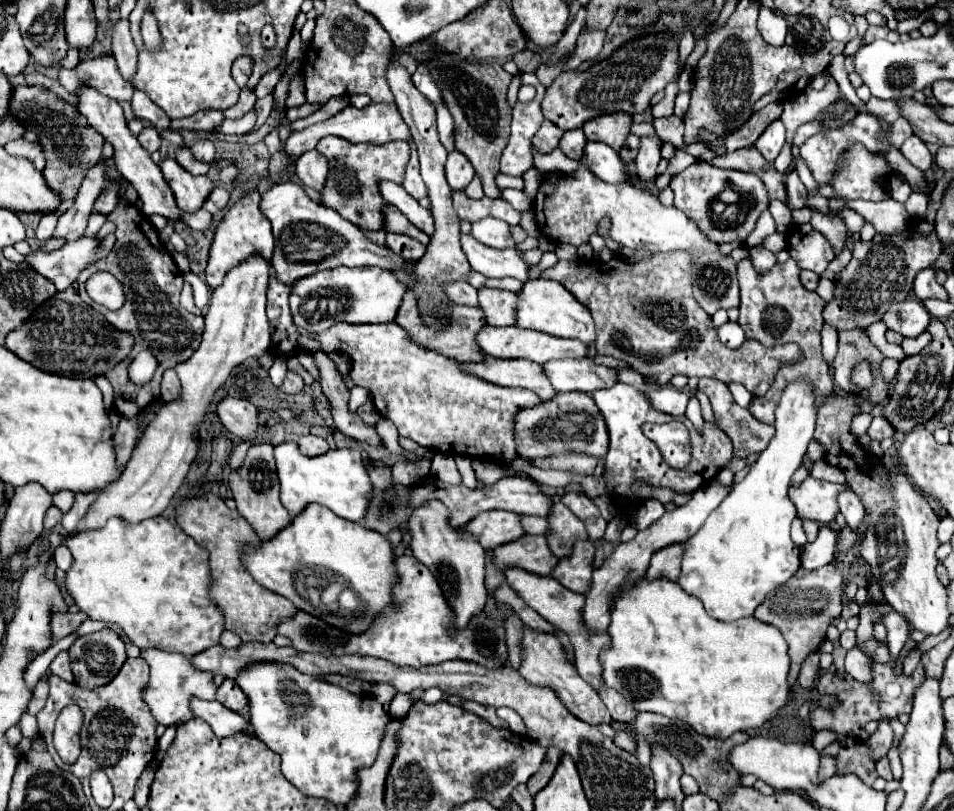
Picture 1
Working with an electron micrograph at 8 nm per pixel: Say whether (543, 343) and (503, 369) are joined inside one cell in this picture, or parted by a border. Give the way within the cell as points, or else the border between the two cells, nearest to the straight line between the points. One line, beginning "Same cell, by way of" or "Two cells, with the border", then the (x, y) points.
Two cells, with the border (485, 356), (489, 355), (493, 358), (500, 358), (503, 360), (525, 359), (531, 360), (531, 362), (536, 362), (537, 364), (542, 365)

